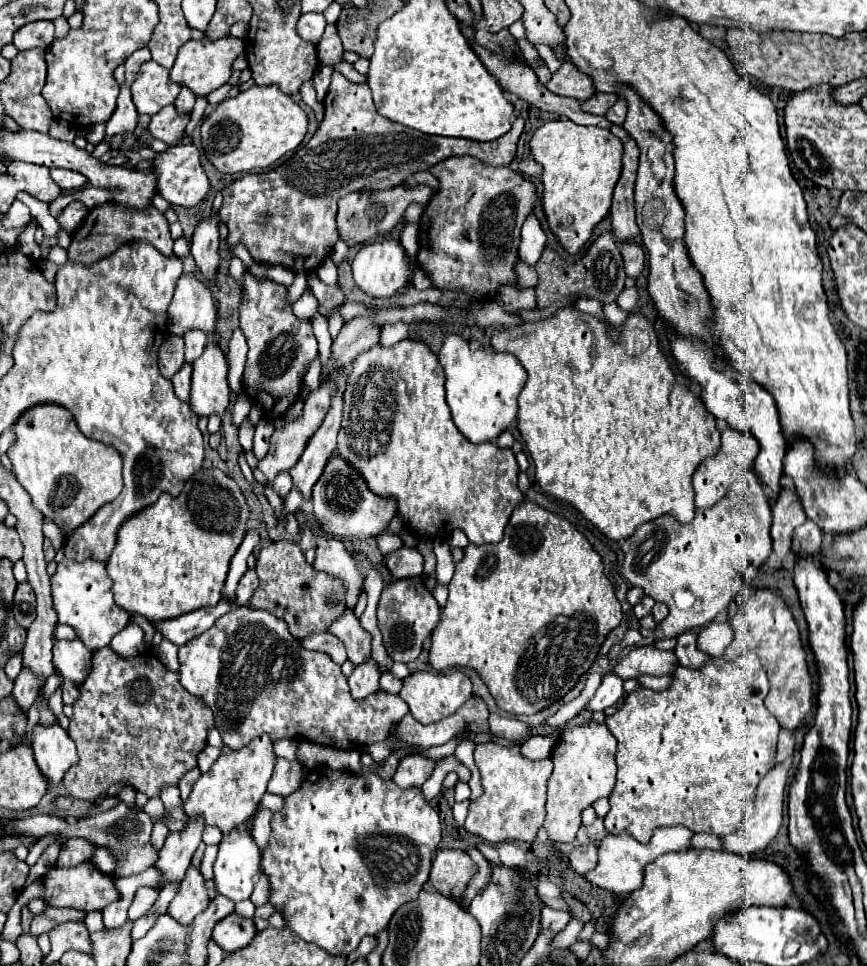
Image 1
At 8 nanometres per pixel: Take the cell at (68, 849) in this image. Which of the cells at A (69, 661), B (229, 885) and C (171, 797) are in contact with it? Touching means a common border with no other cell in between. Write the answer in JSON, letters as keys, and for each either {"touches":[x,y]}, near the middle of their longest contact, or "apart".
{"A":"apart","B":"apart","C":"apart"}

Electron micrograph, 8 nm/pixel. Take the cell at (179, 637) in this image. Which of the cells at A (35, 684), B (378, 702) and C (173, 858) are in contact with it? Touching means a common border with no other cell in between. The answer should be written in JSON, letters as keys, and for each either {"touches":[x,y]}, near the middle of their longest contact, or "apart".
{"A":"apart","B":{"touches":[210,627]},"C":"apart"}

